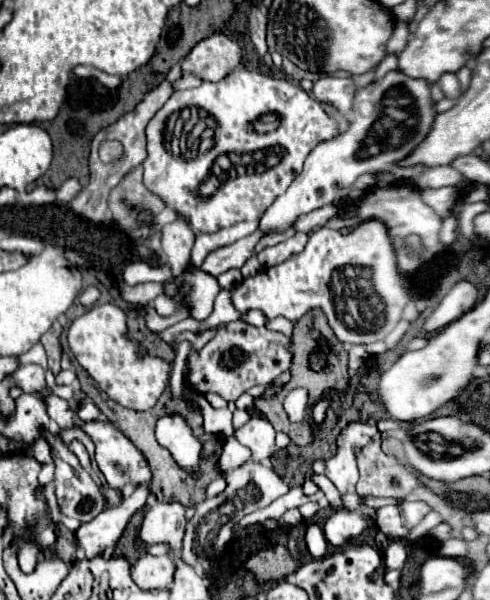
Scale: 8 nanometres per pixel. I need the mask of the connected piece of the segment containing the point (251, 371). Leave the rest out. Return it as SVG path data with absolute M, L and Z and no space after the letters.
M242 320L230 322L218 330L218 334L198 352L190 356L186 384L200 394L216 392L228 402L236 402L244 392L254 386L268 384L292 366L292 340L280 332L256 328Z

